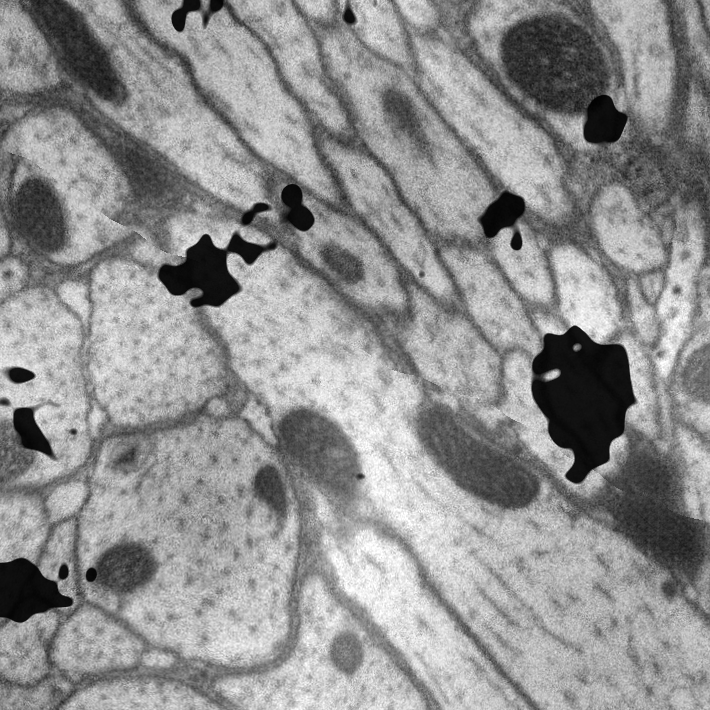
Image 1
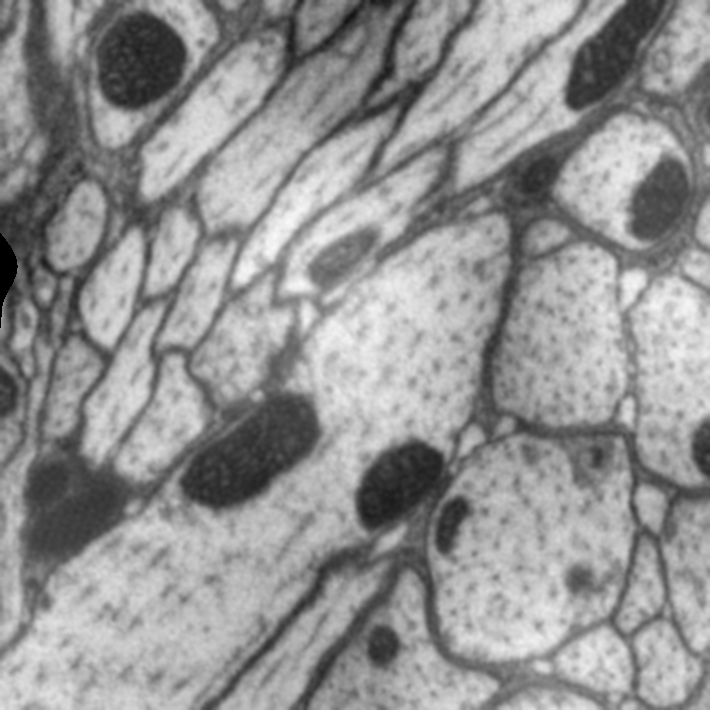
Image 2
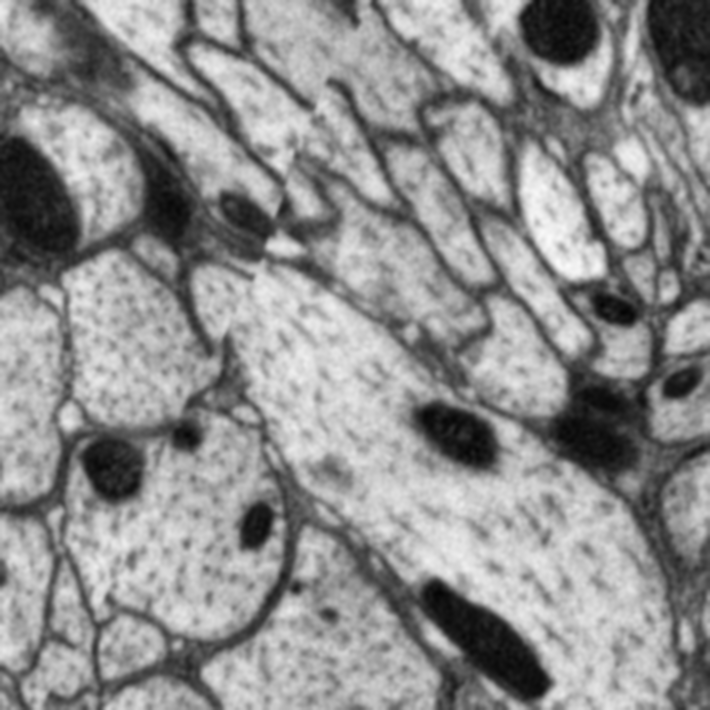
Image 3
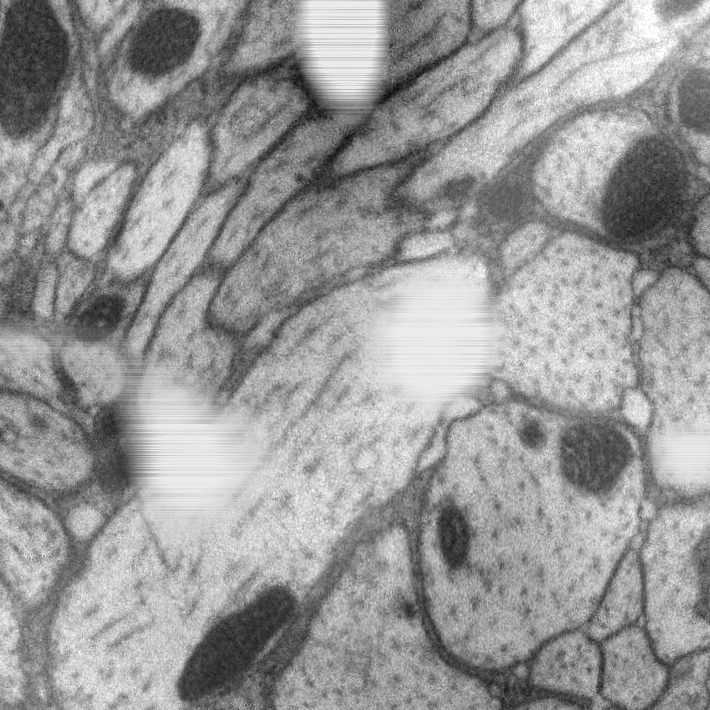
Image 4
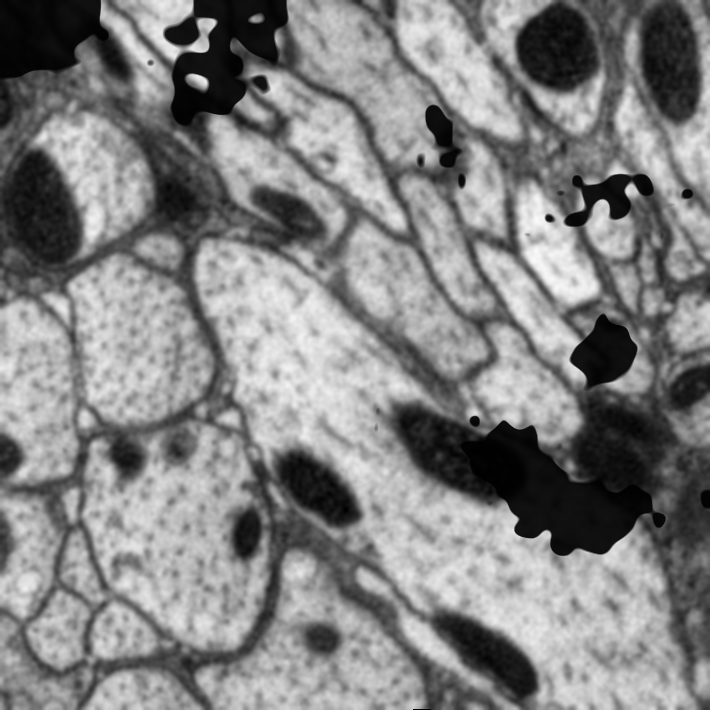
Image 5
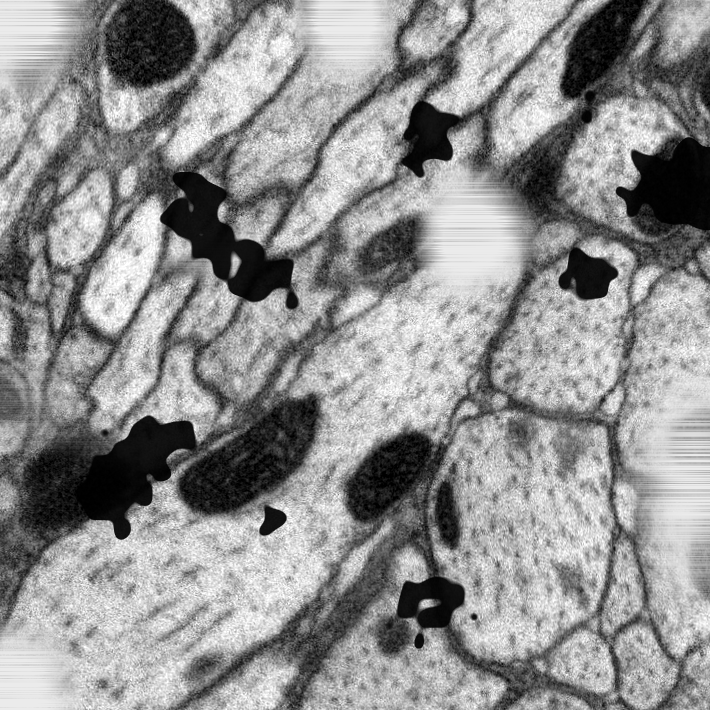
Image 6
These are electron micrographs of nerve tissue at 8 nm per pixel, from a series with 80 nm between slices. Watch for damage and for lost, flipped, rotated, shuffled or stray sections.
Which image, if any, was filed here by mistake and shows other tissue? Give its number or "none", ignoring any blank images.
none

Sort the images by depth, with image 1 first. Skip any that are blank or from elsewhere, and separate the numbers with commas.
1, 2, 6, 5, 3, 4

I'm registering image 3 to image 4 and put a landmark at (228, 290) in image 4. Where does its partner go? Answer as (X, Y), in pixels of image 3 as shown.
(457, 293)

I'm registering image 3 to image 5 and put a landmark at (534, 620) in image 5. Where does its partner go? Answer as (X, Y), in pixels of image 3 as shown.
(539, 619)

